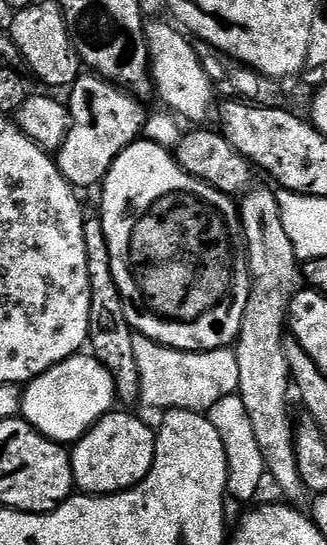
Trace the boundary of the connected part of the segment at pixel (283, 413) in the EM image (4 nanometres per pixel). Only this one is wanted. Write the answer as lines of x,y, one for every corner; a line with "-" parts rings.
252,187
237,204
251,275
245,318
241,318
239,339
233,345
239,379
237,395
245,402
245,410
249,410
249,422
253,422
253,435
257,437
257,446
261,446
267,476
275,479
285,495
299,496
304,495
305,489
295,457
297,432
291,429
291,416
287,413
287,391
290,393
293,387
283,344
291,300
301,284
301,264
295,254
295,243
285,234
278,195
259,187

